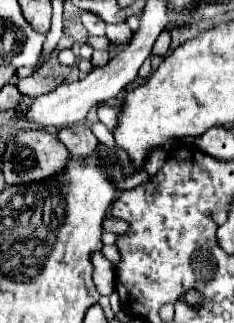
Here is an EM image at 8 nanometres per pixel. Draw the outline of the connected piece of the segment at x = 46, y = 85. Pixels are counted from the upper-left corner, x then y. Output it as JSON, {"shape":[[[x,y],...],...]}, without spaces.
{"shape":[[[48,59],[38,71],[34,71],[30,77],[18,79],[16,87],[30,95],[30,97],[40,97],[50,93],[52,89],[56,89],[56,85],[62,85],[64,81],[68,81],[72,69],[68,66],[60,65],[58,59]]]}

